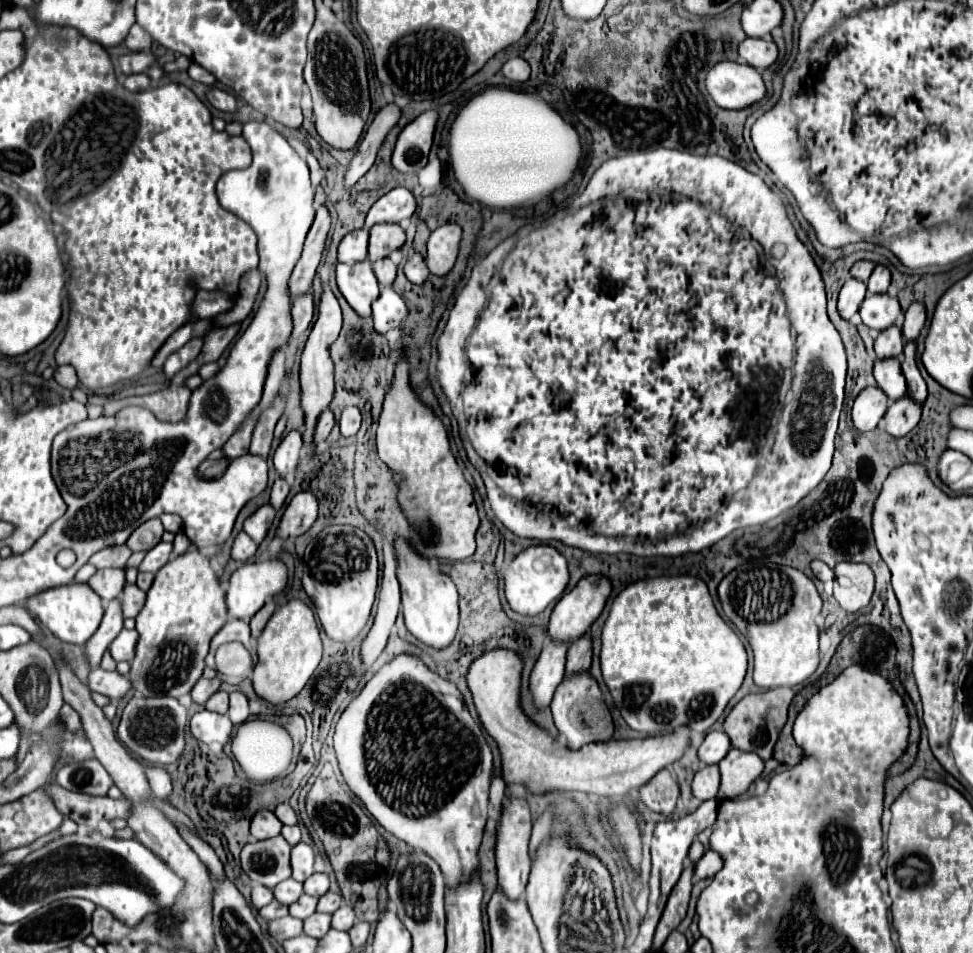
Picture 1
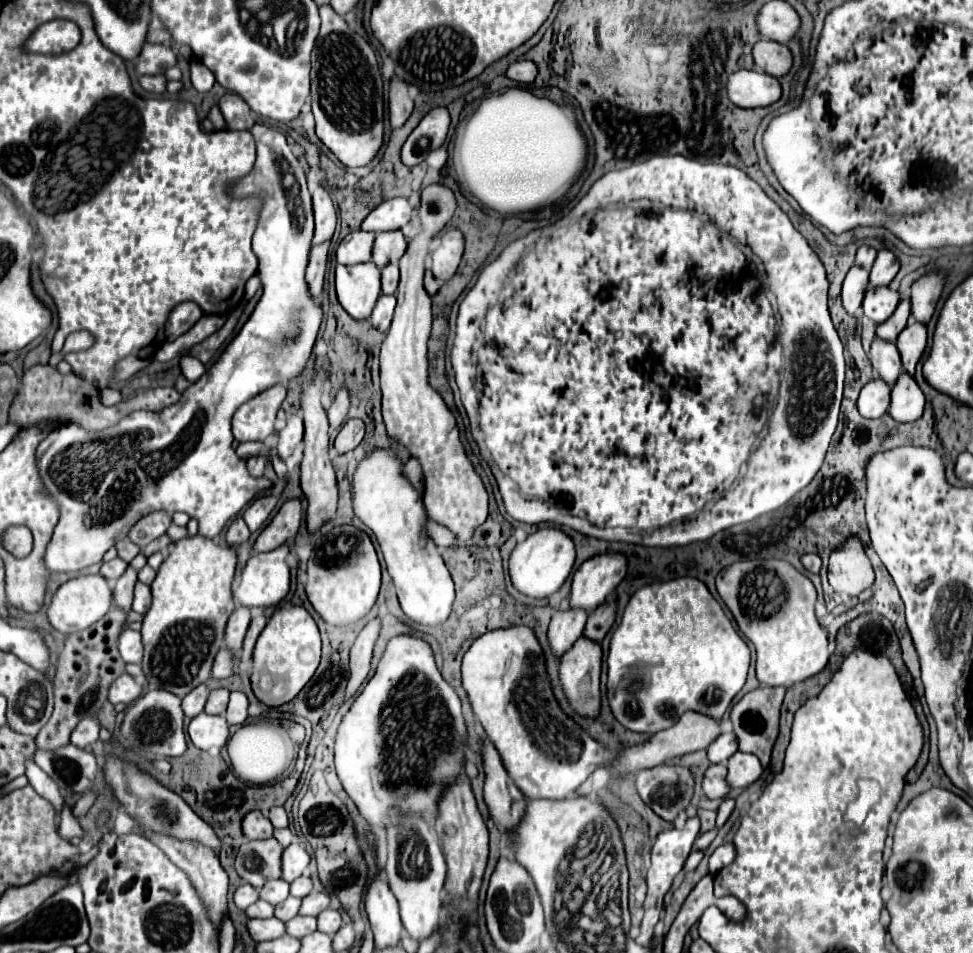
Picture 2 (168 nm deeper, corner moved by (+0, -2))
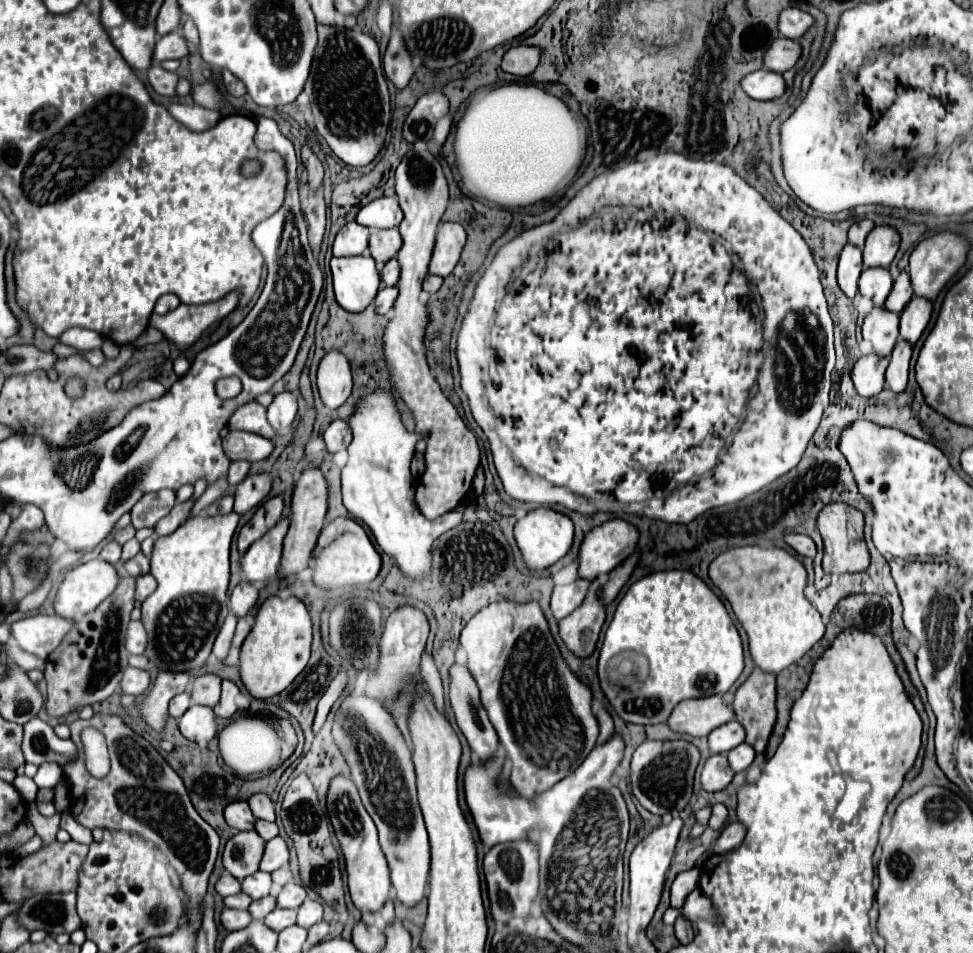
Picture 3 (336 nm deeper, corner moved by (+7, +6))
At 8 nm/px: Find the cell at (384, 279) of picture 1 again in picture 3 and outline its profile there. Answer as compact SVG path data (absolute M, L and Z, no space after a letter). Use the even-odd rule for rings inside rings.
M392 258L384 268L382 268L382 282L386 284L386 286L394 286L396 282L398 282L398 278L400 278L400 264L398 264L398 260L396 258Z

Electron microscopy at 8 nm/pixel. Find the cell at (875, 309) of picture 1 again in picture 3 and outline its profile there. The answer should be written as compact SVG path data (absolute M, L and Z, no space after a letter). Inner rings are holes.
M864 268L858 286L862 296L872 298L876 306L884 306L884 300L892 290L892 278L888 268Z

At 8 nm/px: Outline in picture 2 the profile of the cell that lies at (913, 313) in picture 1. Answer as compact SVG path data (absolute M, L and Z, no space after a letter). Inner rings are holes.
M927 274L911 286L911 318L915 322L927 324L931 320L941 296L941 288L943 278L937 274Z

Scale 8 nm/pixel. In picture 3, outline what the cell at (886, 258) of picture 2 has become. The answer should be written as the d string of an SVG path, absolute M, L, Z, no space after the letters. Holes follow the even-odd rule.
M874 226L864 246L864 266L888 268L900 246L900 234L892 226Z

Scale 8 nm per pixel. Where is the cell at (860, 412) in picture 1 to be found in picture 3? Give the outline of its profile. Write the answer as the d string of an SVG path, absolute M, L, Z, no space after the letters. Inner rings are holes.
M878 354L862 356L852 368L852 380L860 396L876 396L884 388L884 372L888 366L888 358L880 358Z

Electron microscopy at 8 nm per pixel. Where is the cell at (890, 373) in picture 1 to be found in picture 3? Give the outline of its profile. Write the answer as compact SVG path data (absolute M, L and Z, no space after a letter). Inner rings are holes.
M874 306L872 312L864 318L862 336L868 340L878 356L890 356L900 332L900 316L886 308Z

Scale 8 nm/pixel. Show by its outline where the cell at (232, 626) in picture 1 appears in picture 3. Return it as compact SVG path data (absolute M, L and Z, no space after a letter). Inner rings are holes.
M240 582L234 590L232 590L232 596L230 596L230 608L232 612L242 618L258 600L258 588L254 582Z

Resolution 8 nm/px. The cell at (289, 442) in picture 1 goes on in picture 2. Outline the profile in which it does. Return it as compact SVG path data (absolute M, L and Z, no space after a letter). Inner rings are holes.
M289 416L287 418L287 426L277 434L279 436L279 442L277 442L277 454L281 460L287 460L295 446L301 442L303 438L303 420L299 416Z

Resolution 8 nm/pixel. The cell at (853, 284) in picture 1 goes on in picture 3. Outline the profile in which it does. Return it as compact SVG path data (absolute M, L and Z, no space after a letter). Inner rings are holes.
M846 244L840 252L838 284L848 298L854 298L858 292L860 272L862 272L862 250L854 244Z

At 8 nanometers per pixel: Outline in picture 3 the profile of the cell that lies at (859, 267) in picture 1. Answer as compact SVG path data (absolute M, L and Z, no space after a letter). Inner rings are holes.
M868 218L856 220L856 222L850 226L850 230L848 230L848 242L864 248L864 240L866 240L866 236L868 236L868 232L870 232L872 228L874 228L874 222L872 222L872 220L868 220Z

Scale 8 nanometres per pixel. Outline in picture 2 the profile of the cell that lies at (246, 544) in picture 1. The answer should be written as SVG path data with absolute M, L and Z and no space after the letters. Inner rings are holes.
M235 518L235 520L231 522L231 526L227 528L227 544L229 544L231 548L237 548L237 546L245 544L245 542L249 540L249 536L251 536L251 532L249 532L247 524L245 524L241 518Z

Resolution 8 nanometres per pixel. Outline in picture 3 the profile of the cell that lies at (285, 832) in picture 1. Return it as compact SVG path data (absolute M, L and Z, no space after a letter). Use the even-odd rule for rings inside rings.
M256 820L254 830L260 834L262 840L272 840L278 834L278 826L274 822L266 822L266 820Z

